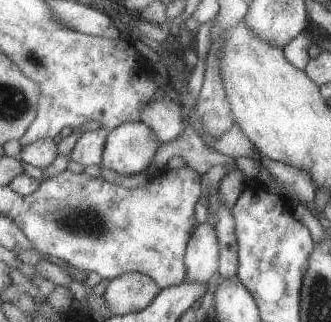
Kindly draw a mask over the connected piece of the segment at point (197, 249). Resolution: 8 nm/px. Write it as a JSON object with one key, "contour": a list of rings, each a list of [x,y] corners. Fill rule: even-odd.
{"contour":[[[197,223],[185,252],[186,282],[205,282],[219,270],[219,242],[215,228]]]}

